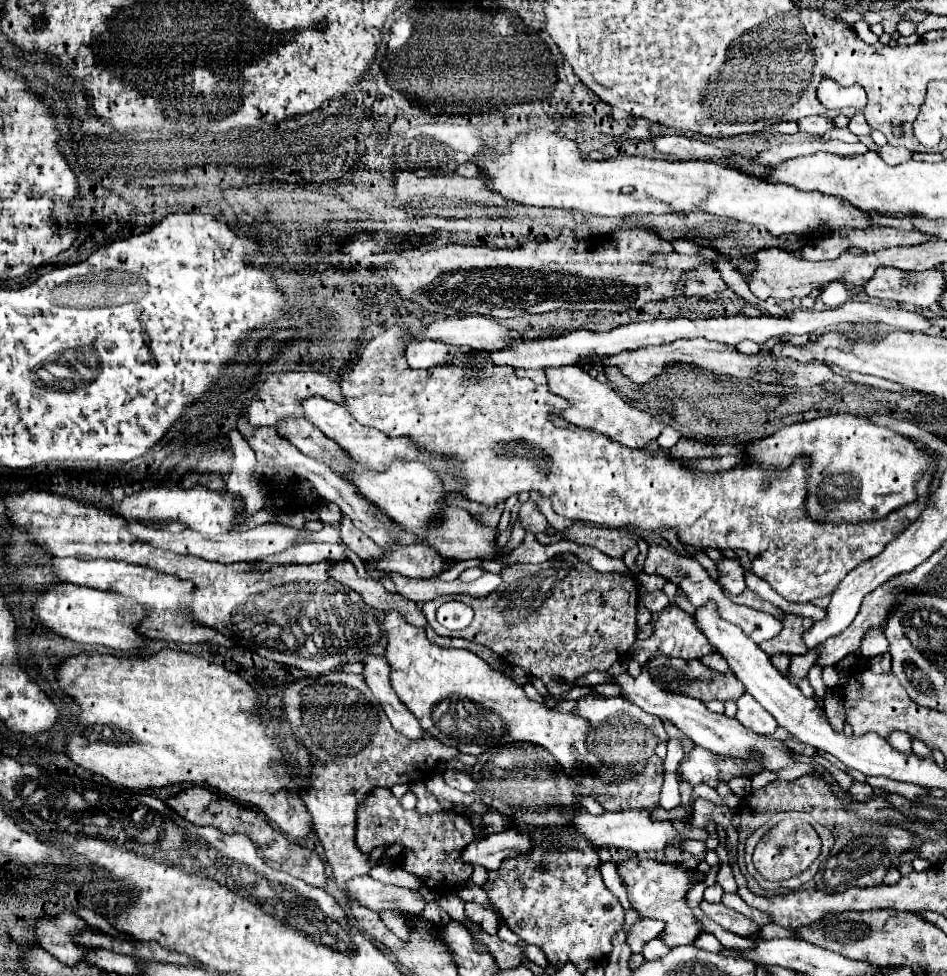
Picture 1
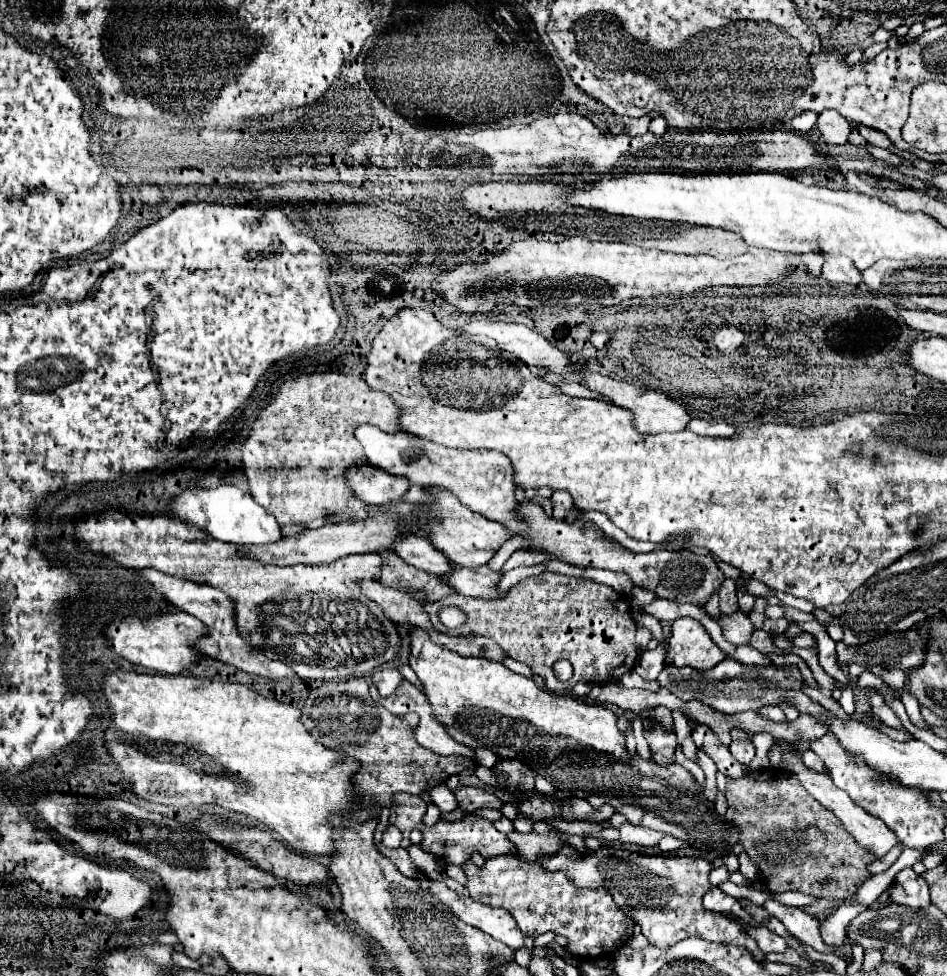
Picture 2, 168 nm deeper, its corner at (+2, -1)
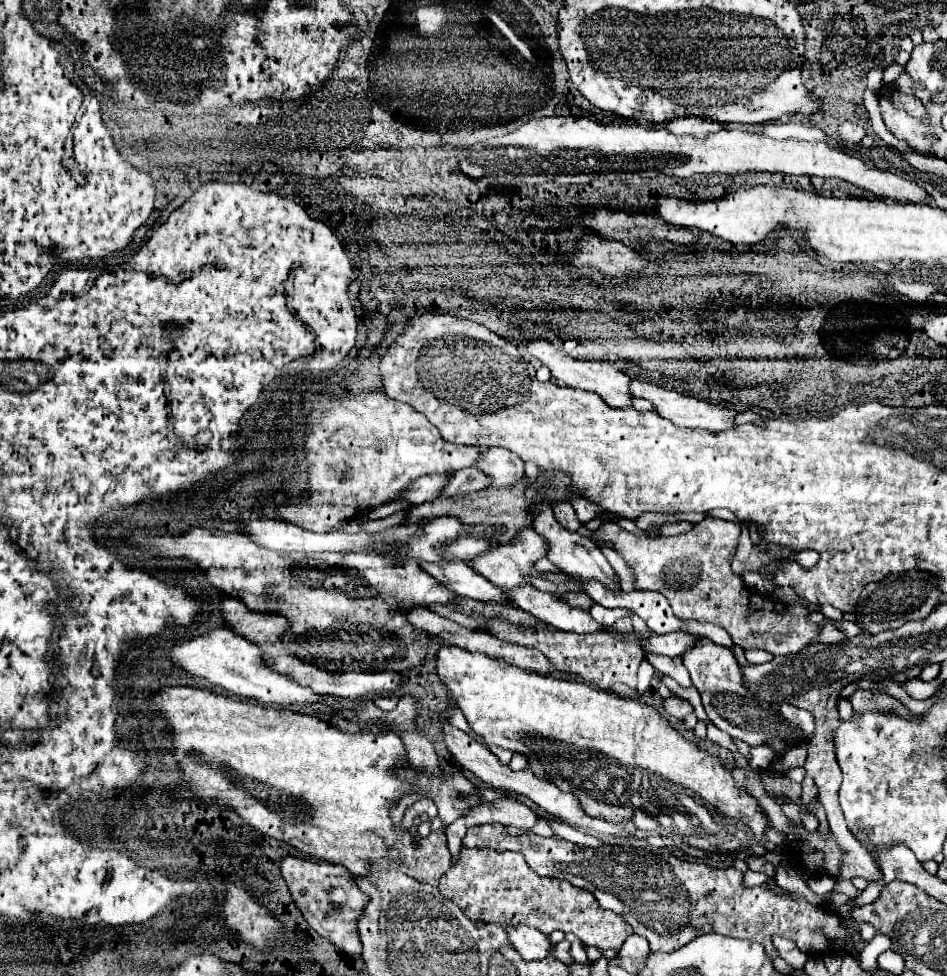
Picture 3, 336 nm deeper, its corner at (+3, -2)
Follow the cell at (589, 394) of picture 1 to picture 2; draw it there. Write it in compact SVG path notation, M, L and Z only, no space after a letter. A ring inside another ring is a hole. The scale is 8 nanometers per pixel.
M588 373L588 387L594 391L600 391L604 395L608 395L618 407L626 407L634 413L636 417L636 429L640 429L642 433L662 433L662 431L682 431L688 427L688 423L694 419L692 413L680 405L678 401L668 403L666 393L658 391L658 389L648 389L648 387L636 387L632 383L626 381L616 381L612 377L600 375L600 373Z

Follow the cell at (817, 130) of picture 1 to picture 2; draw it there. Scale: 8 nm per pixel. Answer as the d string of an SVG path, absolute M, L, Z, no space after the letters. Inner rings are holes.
M824 111L818 115L816 123L822 139L832 145L842 145L848 141L848 135L852 133L852 123L844 119L838 111Z

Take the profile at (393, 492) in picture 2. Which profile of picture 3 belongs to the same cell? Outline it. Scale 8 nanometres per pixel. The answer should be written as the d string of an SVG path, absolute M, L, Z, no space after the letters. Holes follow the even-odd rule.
M427 474L423 478L417 478L413 482L413 490L405 490L401 494L401 498L405 498L411 504L423 504L427 500L435 500L435 498L439 498L439 494L447 486L447 482L449 482L449 478L447 476L443 478L443 474Z

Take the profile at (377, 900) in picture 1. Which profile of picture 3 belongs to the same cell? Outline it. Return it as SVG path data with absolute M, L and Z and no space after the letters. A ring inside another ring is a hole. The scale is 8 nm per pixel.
M519 924L519 926L505 926L505 930L509 942L521 954L523 960L541 960L551 950L551 942L547 940L547 936L535 928Z

